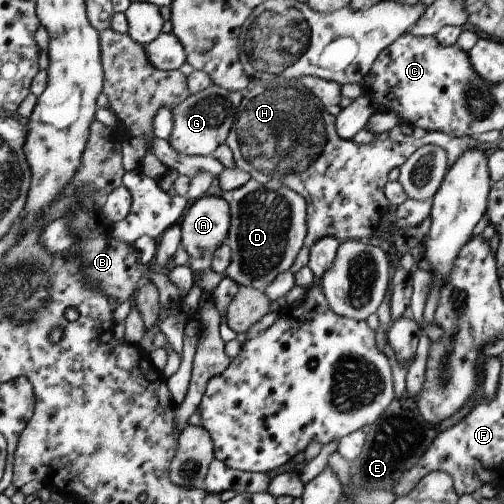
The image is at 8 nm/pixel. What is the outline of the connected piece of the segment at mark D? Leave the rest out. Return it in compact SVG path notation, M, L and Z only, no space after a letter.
M271 177L264 183L250 178L239 188L223 191L220 196L227 201L230 214L225 241L230 248L230 262L224 270L224 276L229 277L236 285L250 286L262 291L278 274L288 270L303 246L306 233L306 202L294 190L283 185L277 177Z

